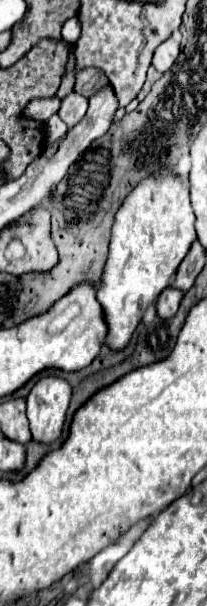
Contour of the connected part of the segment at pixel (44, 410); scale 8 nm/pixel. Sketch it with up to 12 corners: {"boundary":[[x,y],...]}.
{"boundary":[[41,376],[27,396],[35,440],[59,438],[71,400],[61,376]]}

